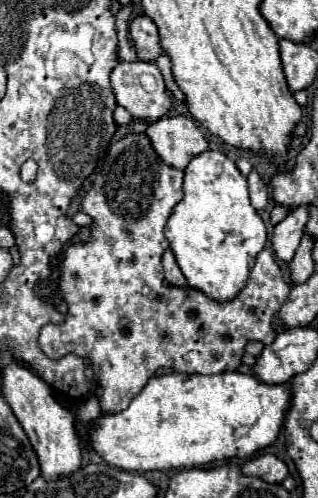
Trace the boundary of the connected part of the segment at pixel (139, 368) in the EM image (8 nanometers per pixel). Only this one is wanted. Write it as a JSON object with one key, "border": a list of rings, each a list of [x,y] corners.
{"border":[[[130,133],[112,143],[104,167],[96,173],[94,185],[82,201],[82,211],[94,219],[94,225],[90,227],[92,235],[84,245],[70,245],[64,251],[60,289],[70,313],[62,325],[44,325],[38,343],[52,359],[60,359],[66,353],[78,353],[80,357],[90,359],[94,379],[102,385],[100,403],[104,413],[126,409],[128,401],[144,389],[148,379],[160,367],[200,375],[236,371],[248,341],[262,341],[264,345],[270,345],[276,337],[274,319],[280,305],[288,299],[290,285],[284,279],[270,247],[258,253],[248,285],[232,301],[218,303],[198,289],[164,285],[162,253],[168,249],[164,225],[174,205],[182,199],[182,177],[184,173],[180,169],[166,165],[156,155],[144,133]]]}

